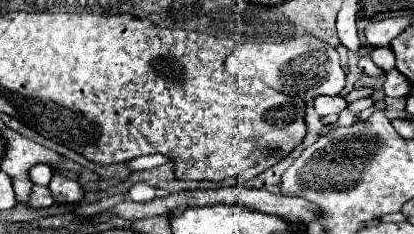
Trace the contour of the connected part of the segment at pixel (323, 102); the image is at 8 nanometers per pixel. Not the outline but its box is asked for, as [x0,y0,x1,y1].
[314,95,346,117]

